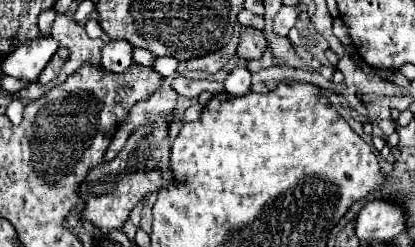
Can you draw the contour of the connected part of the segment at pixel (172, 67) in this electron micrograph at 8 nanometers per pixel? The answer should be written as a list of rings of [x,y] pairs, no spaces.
[[[165,56],[165,58],[155,58],[155,62],[151,64],[151,68],[153,68],[153,70],[157,70],[163,78],[167,78],[167,76],[175,74],[177,66],[179,66],[179,60],[177,60],[177,58],[171,58],[171,56]]]

